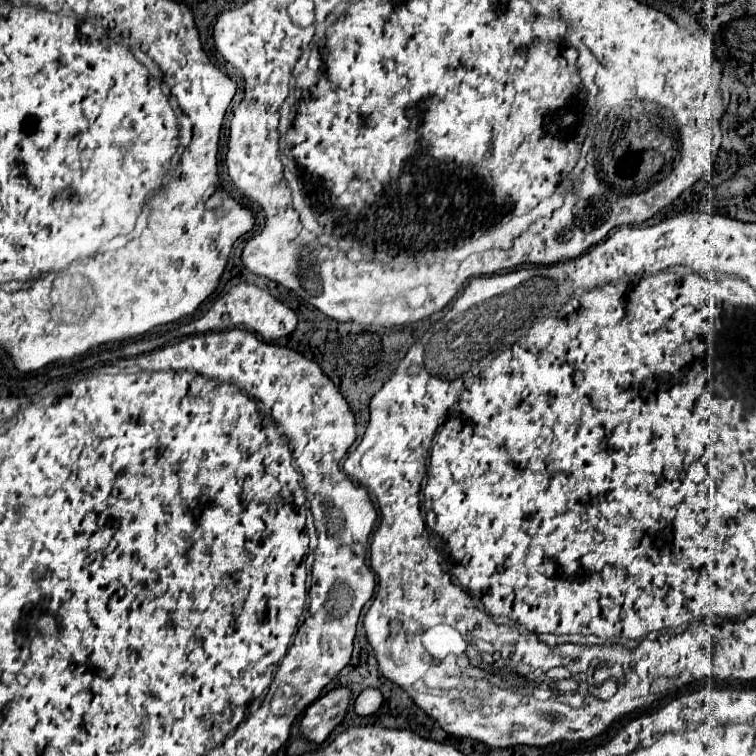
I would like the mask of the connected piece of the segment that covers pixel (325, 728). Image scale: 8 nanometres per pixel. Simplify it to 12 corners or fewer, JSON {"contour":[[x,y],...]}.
{"contour":[[335,687],[311,703],[303,735],[323,743],[343,721],[349,687]]}

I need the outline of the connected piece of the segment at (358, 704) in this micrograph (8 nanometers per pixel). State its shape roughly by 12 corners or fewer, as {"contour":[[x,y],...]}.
{"contour":[[369,687],[355,699],[357,715],[371,715],[383,703],[379,689]]}

